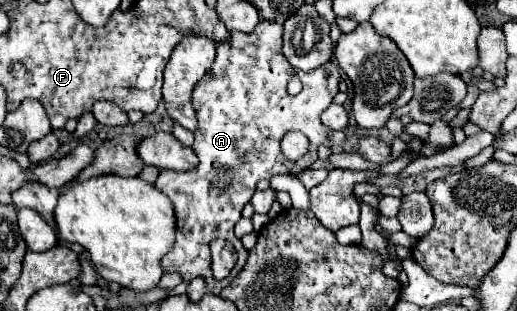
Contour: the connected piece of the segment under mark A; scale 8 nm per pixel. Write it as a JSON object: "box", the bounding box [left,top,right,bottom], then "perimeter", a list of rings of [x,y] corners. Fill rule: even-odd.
{"box":[155,21,345,295],"perimeter":[[[261,21],[253,33],[245,35],[245,33],[233,31],[229,43],[217,45],[217,57],[215,57],[211,71],[193,89],[193,107],[197,111],[199,123],[197,123],[197,129],[193,131],[195,141],[193,141],[192,149],[199,159],[199,165],[197,165],[197,169],[191,169],[187,173],[161,171],[161,177],[157,177],[157,181],[155,181],[155,187],[161,189],[173,201],[175,213],[177,213],[177,241],[175,241],[173,249],[161,261],[165,273],[177,271],[183,275],[183,281],[191,281],[195,277],[205,277],[207,285],[209,285],[209,293],[215,293],[215,295],[219,295],[219,291],[227,283],[225,283],[225,279],[217,281],[211,273],[209,241],[221,237],[221,239],[227,239],[233,247],[237,247],[237,251],[245,251],[241,241],[235,237],[233,227],[241,219],[241,211],[249,203],[251,195],[255,193],[257,183],[261,179],[271,179],[273,175],[303,173],[317,161],[317,147],[319,145],[333,147],[333,145],[341,145],[345,141],[345,133],[325,127],[319,119],[321,113],[331,105],[333,97],[339,93],[341,75],[339,75],[337,65],[333,61],[329,61],[309,73],[293,69],[289,65],[289,61],[285,59],[285,55],[281,53],[281,49],[283,49],[281,37],[283,37],[283,25],[271,23],[271,21]],[[293,73],[297,73],[303,83],[301,93],[295,97],[287,93],[287,81],[291,79]],[[291,129],[301,129],[301,133],[305,133],[311,141],[309,151],[299,161],[285,159],[281,153],[281,147],[279,147],[281,137]]]}

